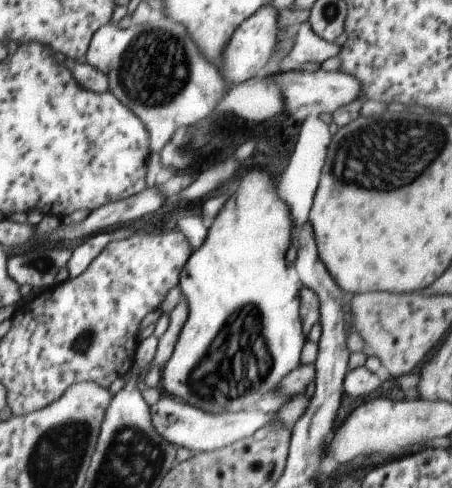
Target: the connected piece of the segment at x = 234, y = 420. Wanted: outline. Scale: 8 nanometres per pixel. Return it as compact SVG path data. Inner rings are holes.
M295 395L290 402L285 404L279 412L264 413L257 410L243 410L237 413L223 412L223 414L215 414L204 412L189 405L188 403L179 404L174 402L170 396L160 398L155 405L150 407L151 420L153 420L154 430L162 436L166 442L173 443L179 447L185 447L193 452L203 453L204 451L215 451L222 447L227 447L235 442L249 438L254 433L267 423L280 420L285 424L297 423L306 412L310 398L305 398L303 395Z

